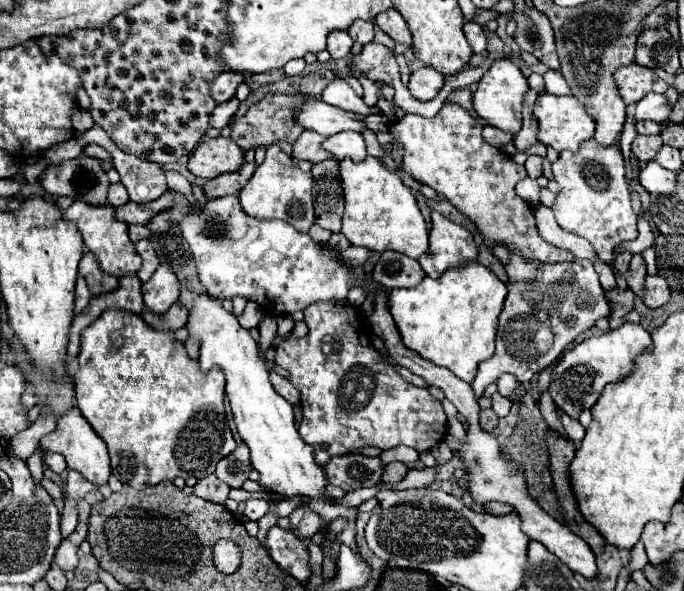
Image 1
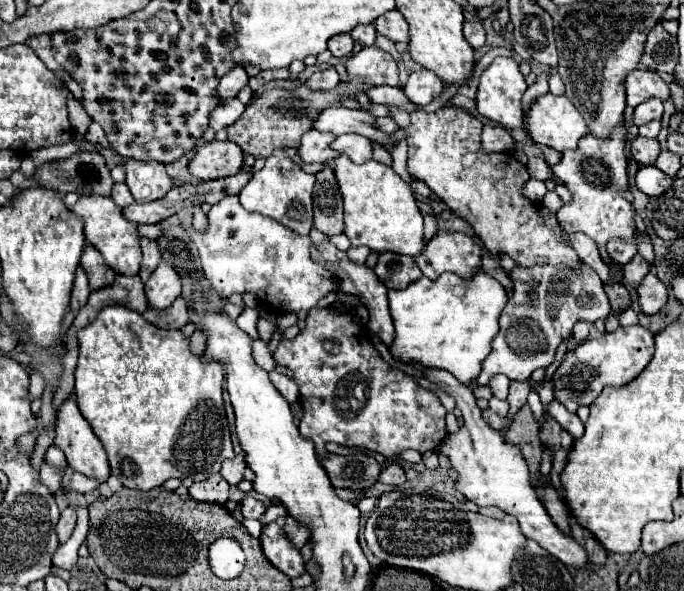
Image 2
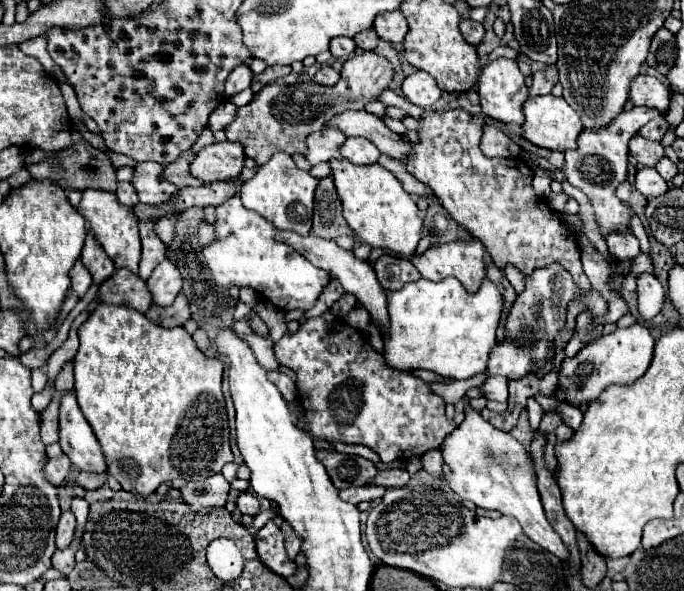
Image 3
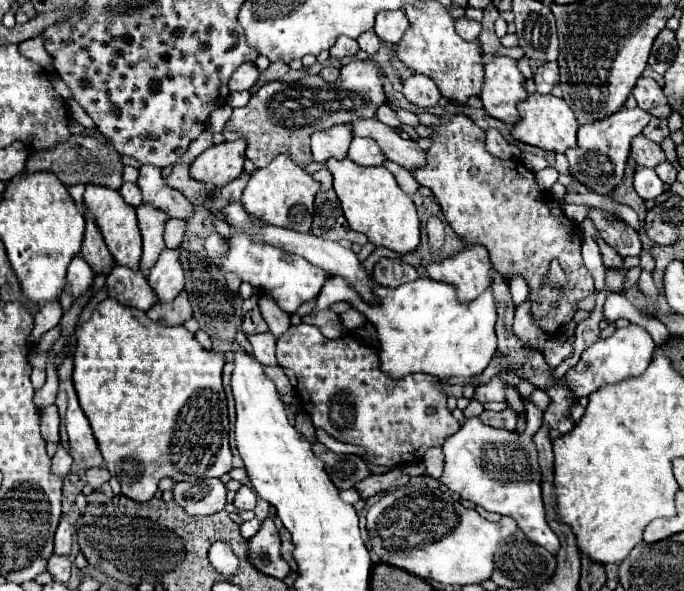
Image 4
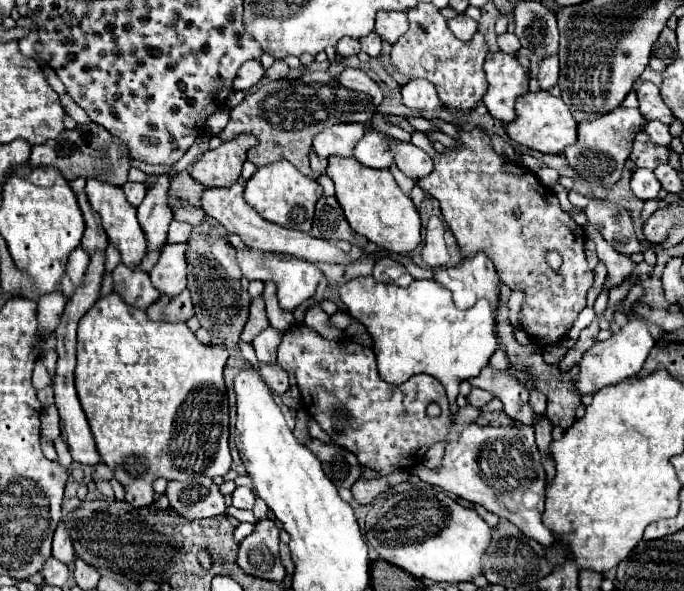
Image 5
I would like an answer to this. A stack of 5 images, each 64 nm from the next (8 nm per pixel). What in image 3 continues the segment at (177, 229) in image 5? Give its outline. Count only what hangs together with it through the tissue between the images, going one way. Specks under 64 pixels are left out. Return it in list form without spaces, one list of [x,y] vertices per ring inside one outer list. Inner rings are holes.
[[[166,216],[166,218],[160,218],[156,222],[156,234],[160,236],[160,240],[170,246],[172,244],[172,238],[174,238],[174,226],[176,226],[176,216]]]

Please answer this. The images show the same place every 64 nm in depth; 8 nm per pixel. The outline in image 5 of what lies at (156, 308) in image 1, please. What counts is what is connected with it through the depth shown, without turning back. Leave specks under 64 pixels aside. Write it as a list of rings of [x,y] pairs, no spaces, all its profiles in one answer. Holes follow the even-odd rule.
[[[166,244],[160,254],[158,264],[152,268],[152,284],[168,296],[176,296],[186,288],[188,262],[186,262],[188,244]]]

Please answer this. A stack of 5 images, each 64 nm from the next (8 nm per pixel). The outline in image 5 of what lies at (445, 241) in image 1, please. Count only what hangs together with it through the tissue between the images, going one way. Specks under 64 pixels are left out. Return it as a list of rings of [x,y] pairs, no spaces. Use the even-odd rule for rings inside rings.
[[[480,252],[474,258],[466,258],[456,268],[434,270],[436,282],[448,288],[460,310],[468,310],[476,300],[486,298],[492,310],[500,304],[500,278],[494,270],[492,260]]]

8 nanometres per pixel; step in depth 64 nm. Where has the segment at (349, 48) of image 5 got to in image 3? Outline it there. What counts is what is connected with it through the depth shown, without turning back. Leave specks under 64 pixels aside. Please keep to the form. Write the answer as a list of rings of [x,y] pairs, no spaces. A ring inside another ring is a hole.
[[[338,36],[338,38],[332,38],[330,42],[330,52],[334,58],[348,58],[354,54],[354,50],[356,50],[356,42],[352,38]]]

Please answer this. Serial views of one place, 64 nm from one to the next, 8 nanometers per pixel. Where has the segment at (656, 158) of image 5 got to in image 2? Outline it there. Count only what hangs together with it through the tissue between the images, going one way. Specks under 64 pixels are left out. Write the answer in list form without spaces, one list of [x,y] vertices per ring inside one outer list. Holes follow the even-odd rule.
[[[636,136],[630,144],[630,150],[632,150],[632,156],[638,164],[642,166],[648,166],[648,164],[654,164],[658,154],[660,154],[660,142],[658,140],[652,140],[652,138],[642,138],[642,136]]]

